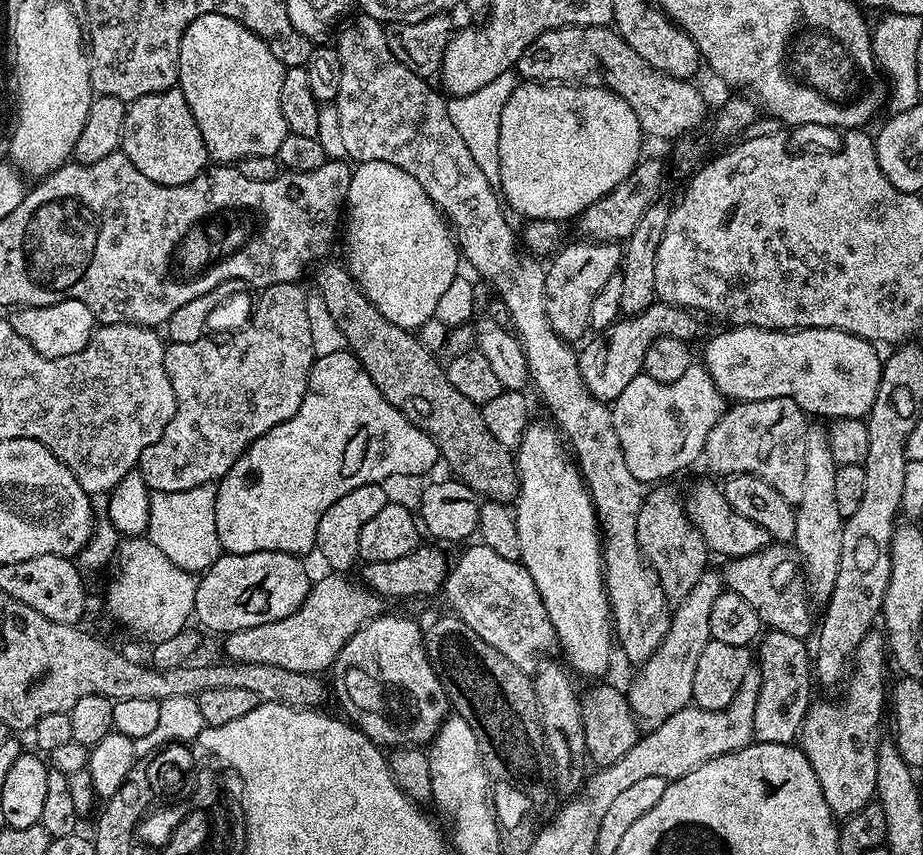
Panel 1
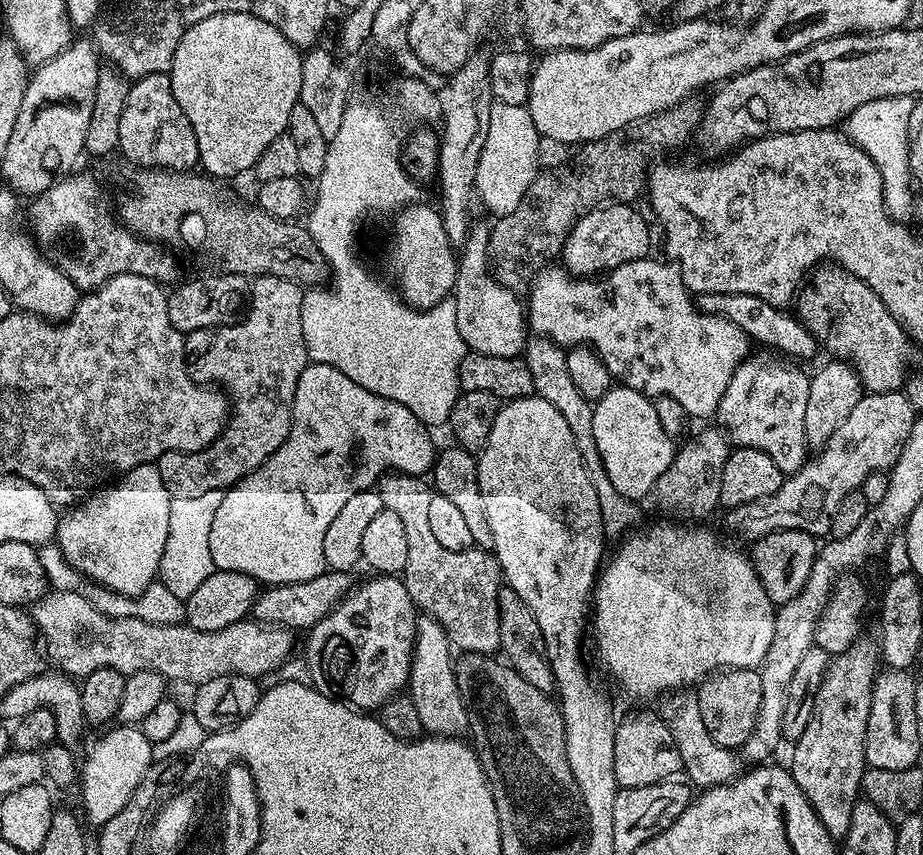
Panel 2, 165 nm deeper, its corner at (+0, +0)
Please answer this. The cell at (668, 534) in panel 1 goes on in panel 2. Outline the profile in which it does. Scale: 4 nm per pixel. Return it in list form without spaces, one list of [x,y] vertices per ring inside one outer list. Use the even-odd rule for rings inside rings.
[[[719,427],[704,428],[696,432],[685,444],[681,443],[676,450],[676,457],[666,466],[666,474],[658,478],[654,496],[669,512],[669,517],[680,522],[686,520],[704,520],[715,508],[721,507],[722,466],[726,466],[726,458],[730,451],[727,432]]]

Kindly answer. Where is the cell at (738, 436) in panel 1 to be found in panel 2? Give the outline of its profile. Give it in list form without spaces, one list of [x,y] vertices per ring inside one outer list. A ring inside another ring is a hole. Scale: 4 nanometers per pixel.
[[[745,359],[739,364],[726,386],[726,394],[722,394],[720,405],[716,408],[715,419],[719,427],[727,432],[733,445],[742,448],[762,450],[762,454],[770,454],[774,458],[774,466],[785,474],[797,472],[806,459],[806,398],[810,398],[810,379],[806,371],[799,372],[796,368],[787,368],[784,364],[771,364],[768,360]]]

